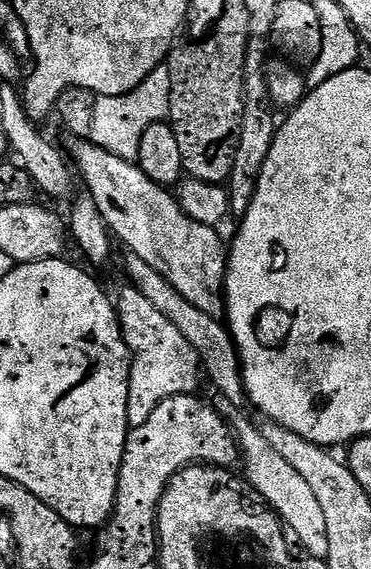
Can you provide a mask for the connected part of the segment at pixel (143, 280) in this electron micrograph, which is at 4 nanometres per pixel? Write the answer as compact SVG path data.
M128 252L125 259L125 269L130 279L130 284L137 287L147 298L147 301L155 305L159 313L163 313L172 324L175 324L180 332L191 341L195 353L199 353L203 375L206 380L213 382L213 387L220 398L237 405L243 399L243 380L241 378L241 356L237 354L237 346L233 343L233 337L229 328L221 319L212 319L191 305L159 272L143 261L133 252Z

